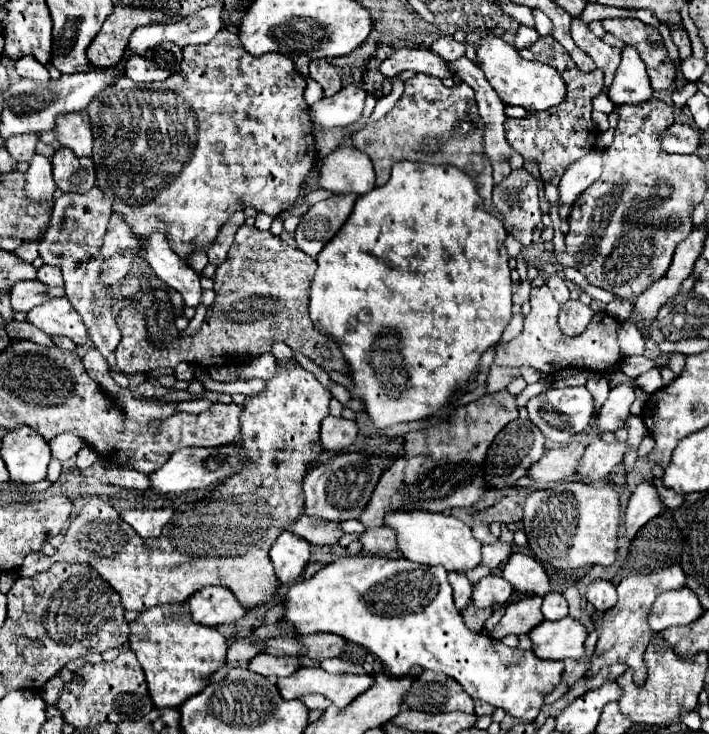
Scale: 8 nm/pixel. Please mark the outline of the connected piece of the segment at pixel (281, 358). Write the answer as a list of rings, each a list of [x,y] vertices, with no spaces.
[[[275,342],[273,348],[271,348],[271,352],[273,352],[273,356],[277,358],[277,364],[279,364],[281,368],[287,366],[287,364],[293,360],[293,350],[291,350],[287,344],[283,344],[283,342]]]

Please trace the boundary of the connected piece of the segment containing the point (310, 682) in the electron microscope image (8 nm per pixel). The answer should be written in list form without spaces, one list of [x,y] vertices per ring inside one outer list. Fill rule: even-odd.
[[[299,668],[293,676],[277,680],[277,688],[283,700],[295,700],[305,694],[323,694],[339,708],[345,708],[371,684],[373,684],[371,674],[335,676],[325,672],[323,668]]]

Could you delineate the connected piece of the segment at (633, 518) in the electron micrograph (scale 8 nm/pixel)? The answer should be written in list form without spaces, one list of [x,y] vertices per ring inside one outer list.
[[[649,482],[639,484],[625,510],[625,536],[633,540],[637,530],[645,526],[651,518],[655,518],[659,512],[661,506],[659,506],[659,496],[655,486]]]

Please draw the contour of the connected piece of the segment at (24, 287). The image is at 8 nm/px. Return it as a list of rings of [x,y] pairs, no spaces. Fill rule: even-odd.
[[[39,280],[17,282],[11,290],[11,306],[17,312],[29,312],[45,300],[49,300],[49,288]]]

